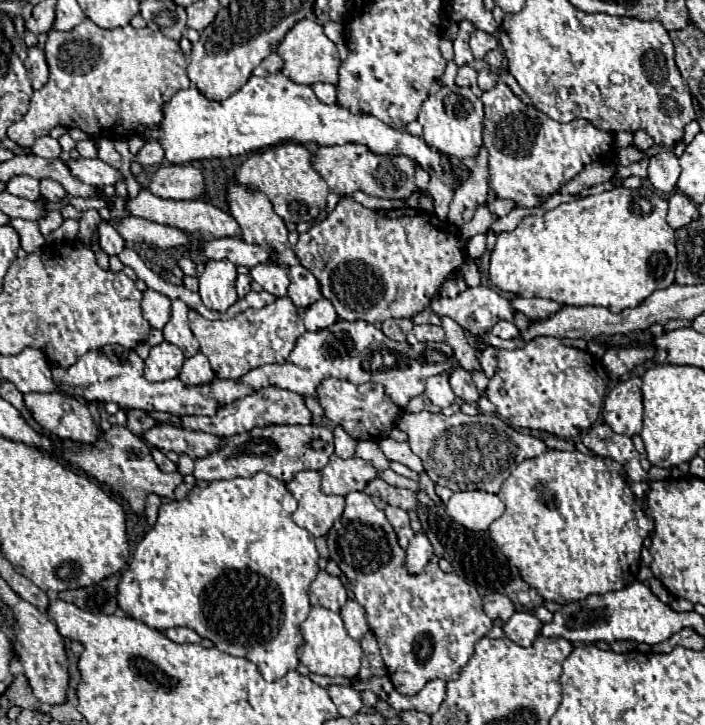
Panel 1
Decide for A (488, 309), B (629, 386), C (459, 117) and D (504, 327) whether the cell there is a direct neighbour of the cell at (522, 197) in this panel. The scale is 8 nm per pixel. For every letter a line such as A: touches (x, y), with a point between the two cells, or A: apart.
A: apart
B: apart
C: touches (482, 121)
D: apart

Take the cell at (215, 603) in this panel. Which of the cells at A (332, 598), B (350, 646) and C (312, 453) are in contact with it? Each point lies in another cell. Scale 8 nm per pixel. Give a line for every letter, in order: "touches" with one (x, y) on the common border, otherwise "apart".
A: touches (309, 588)
B: touches (301, 635)
C: touches (251, 476)

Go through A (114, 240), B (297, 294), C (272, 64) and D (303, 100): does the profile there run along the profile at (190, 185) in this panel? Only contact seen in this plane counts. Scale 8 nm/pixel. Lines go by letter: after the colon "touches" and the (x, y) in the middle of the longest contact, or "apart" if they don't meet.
A: apart
B: apart
C: apart
D: touches (177, 163)

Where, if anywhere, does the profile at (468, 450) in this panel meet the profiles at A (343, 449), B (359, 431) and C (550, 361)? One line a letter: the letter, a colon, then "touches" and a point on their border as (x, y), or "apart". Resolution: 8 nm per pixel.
A: apart
B: touches (396, 417)
C: touches (506, 421)

